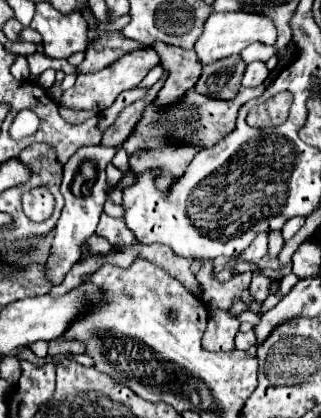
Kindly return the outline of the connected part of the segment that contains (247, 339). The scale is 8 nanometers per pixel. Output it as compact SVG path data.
M251 330L251 332L247 332L247 334L239 332L239 334L237 334L237 338L235 338L235 348L239 348L239 350L249 350L251 346L257 346L255 342L257 342L257 336L255 336L255 332L253 332L253 330Z

